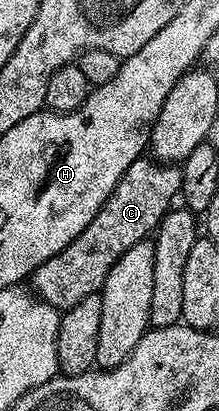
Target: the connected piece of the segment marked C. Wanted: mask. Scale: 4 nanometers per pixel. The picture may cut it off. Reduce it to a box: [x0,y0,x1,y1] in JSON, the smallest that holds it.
[29,156,183,312]

